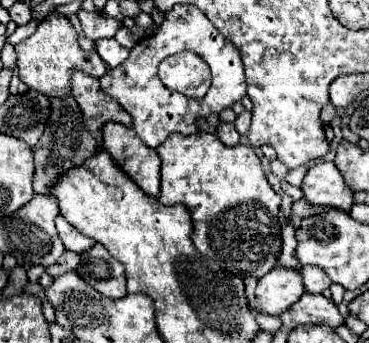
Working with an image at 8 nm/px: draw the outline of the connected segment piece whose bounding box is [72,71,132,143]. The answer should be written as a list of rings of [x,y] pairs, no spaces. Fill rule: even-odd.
[[[78,71],[72,73],[72,95],[84,113],[84,127],[102,143],[102,125],[106,121],[118,121],[126,127],[132,125],[132,117],[106,93],[102,93],[100,81]]]

